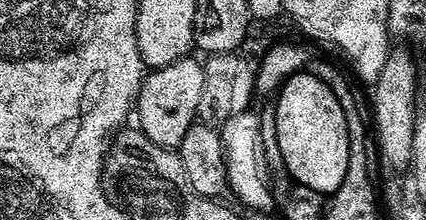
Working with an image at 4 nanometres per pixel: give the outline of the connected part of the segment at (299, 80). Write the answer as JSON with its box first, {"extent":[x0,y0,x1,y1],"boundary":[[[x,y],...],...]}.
{"extent":[273,73,349,196],"boundary":[[[310,73],[286,76],[279,89],[279,100],[274,100],[273,106],[276,111],[277,142],[286,174],[291,179],[295,178],[296,184],[318,191],[320,196],[330,196],[341,181],[345,181],[345,169],[349,165],[349,133],[346,131],[345,113],[330,85]]]}

